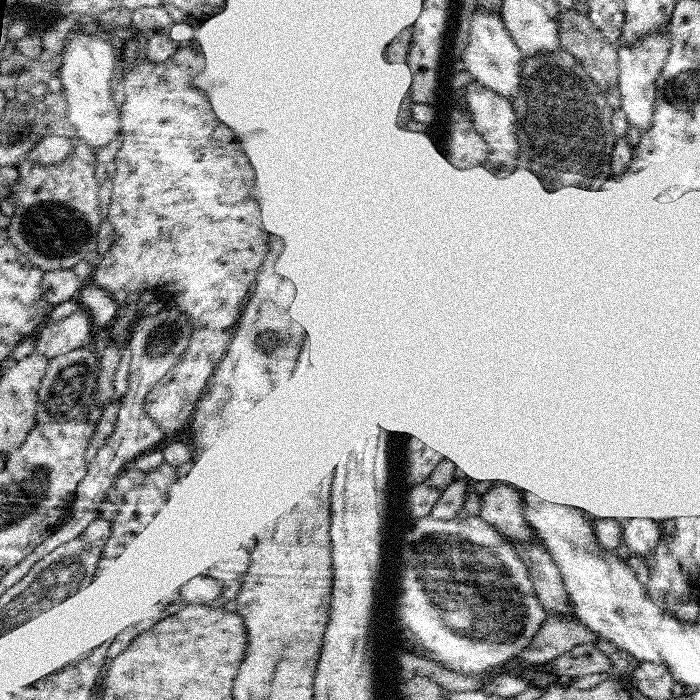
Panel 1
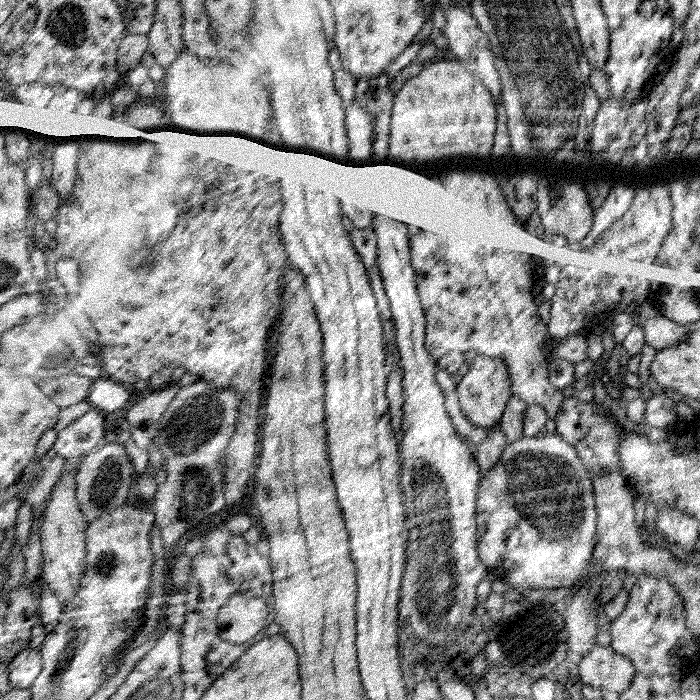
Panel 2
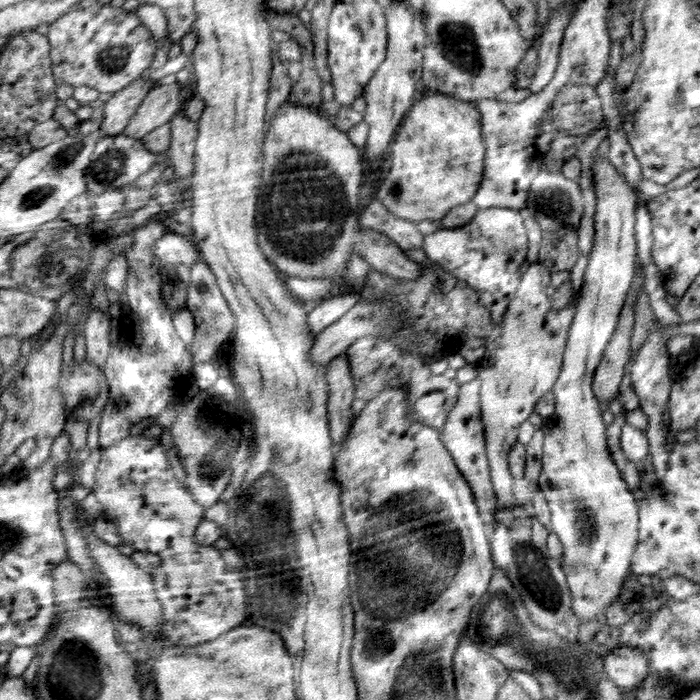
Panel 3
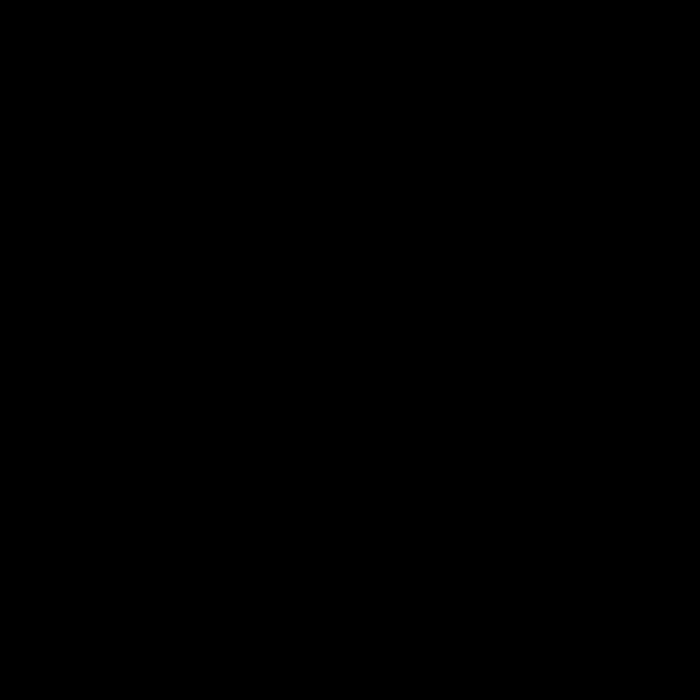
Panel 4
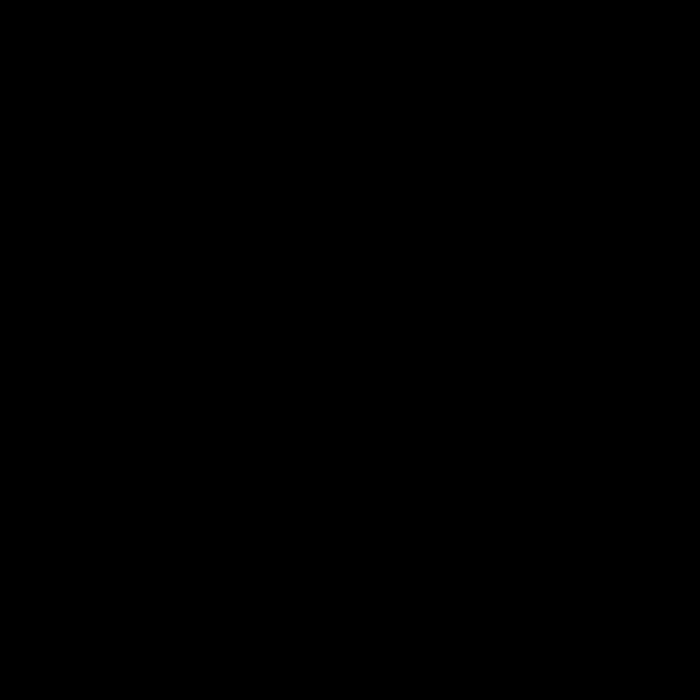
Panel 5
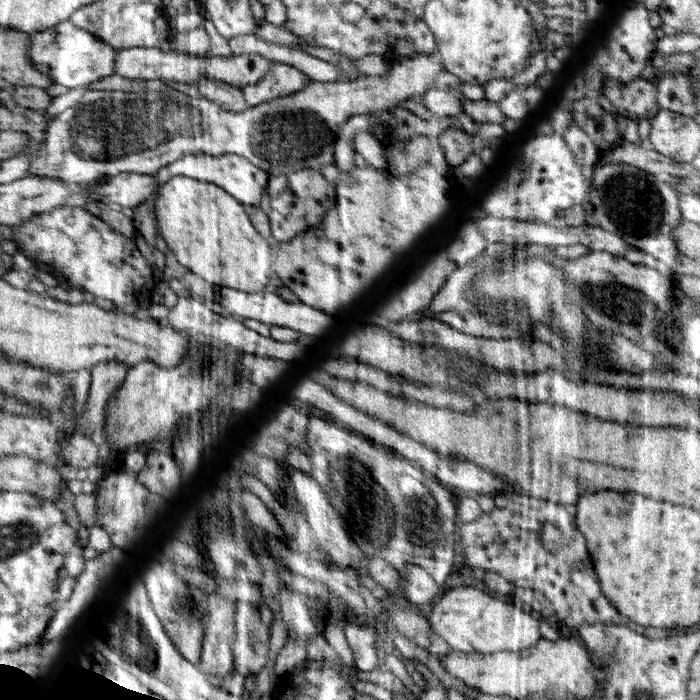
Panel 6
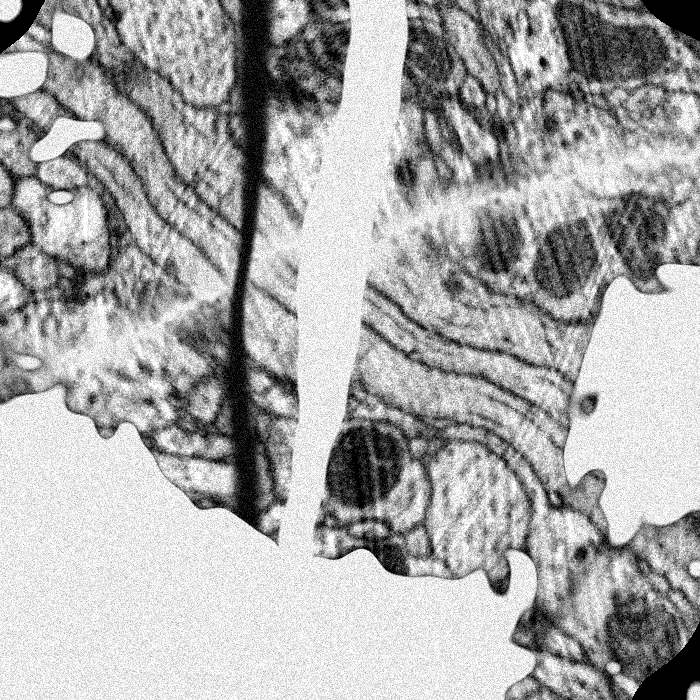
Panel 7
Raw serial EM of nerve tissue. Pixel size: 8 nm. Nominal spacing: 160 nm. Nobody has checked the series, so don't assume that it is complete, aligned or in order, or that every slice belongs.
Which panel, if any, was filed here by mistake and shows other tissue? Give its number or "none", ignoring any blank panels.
none

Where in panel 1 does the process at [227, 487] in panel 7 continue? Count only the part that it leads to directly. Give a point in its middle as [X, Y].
[610, 601]

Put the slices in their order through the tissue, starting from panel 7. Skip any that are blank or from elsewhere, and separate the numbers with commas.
7, 1, 2, 6, 3

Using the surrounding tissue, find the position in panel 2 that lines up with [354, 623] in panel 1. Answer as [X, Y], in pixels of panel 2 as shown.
[372, 594]

